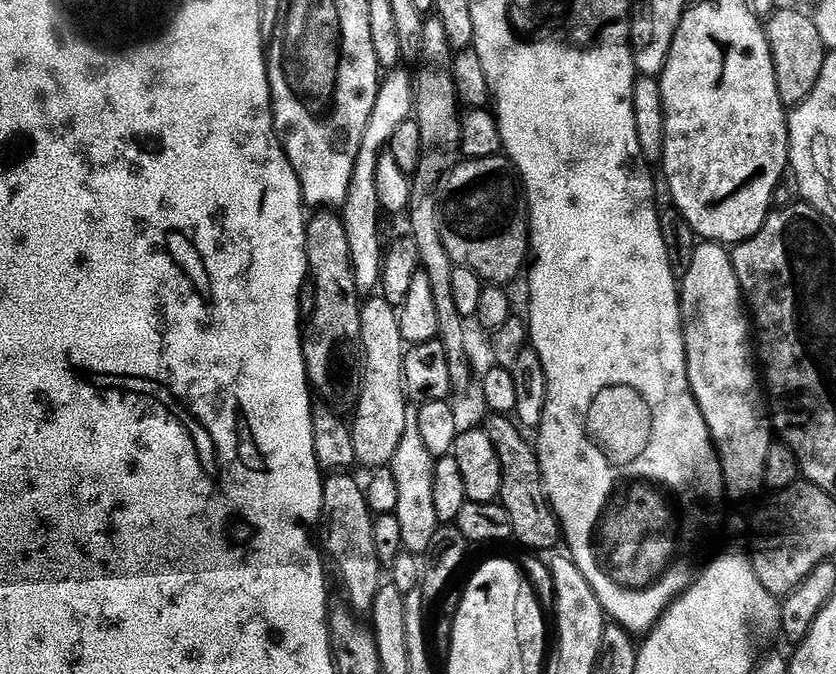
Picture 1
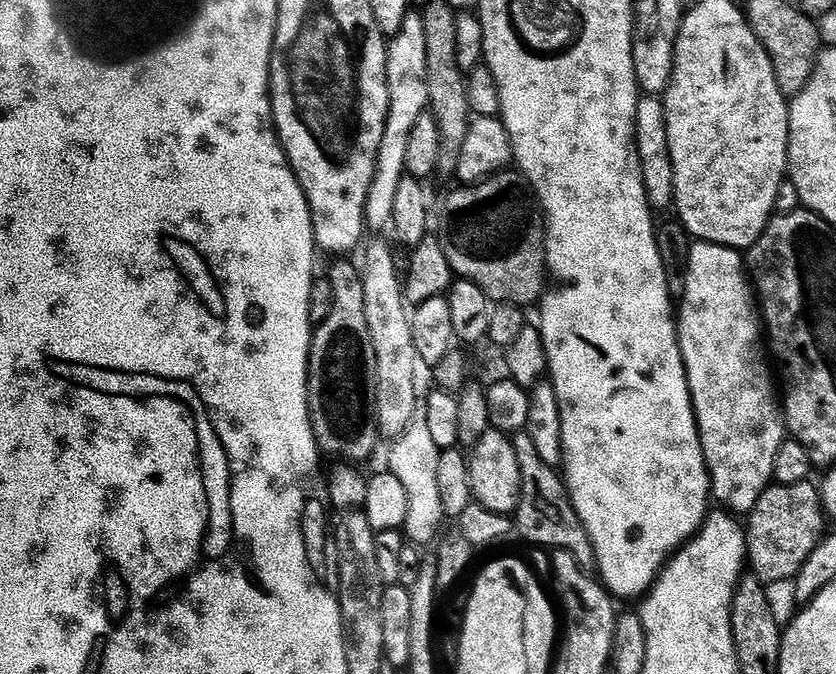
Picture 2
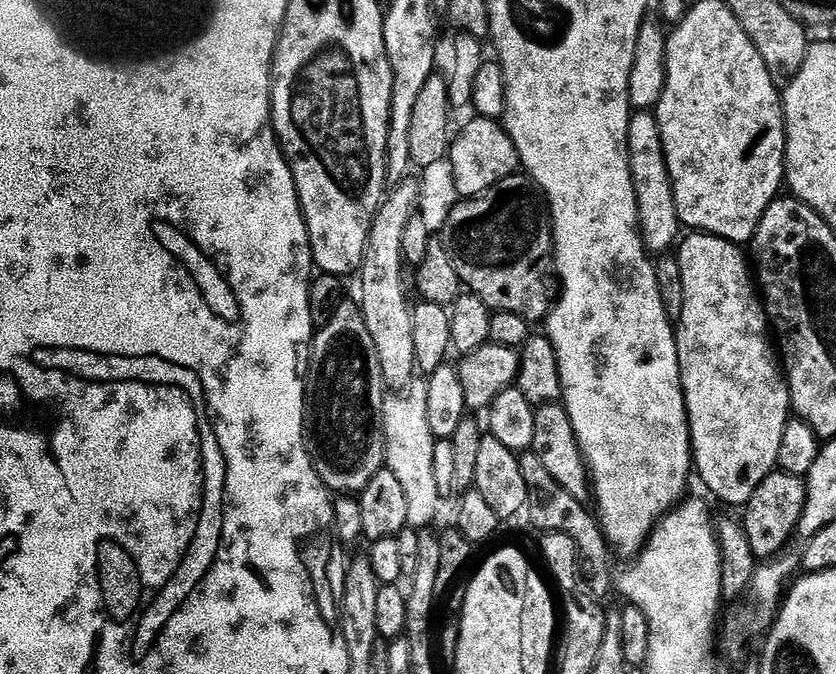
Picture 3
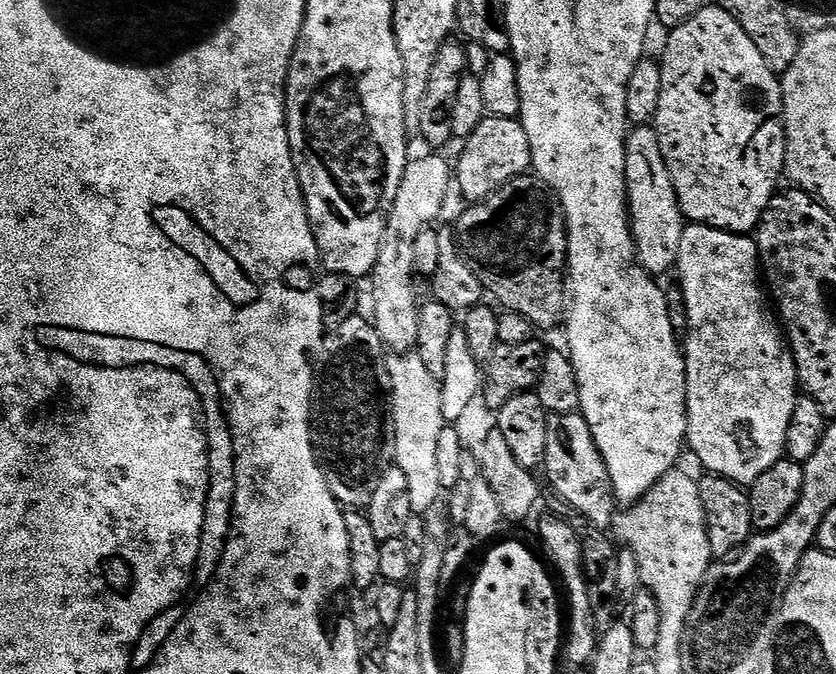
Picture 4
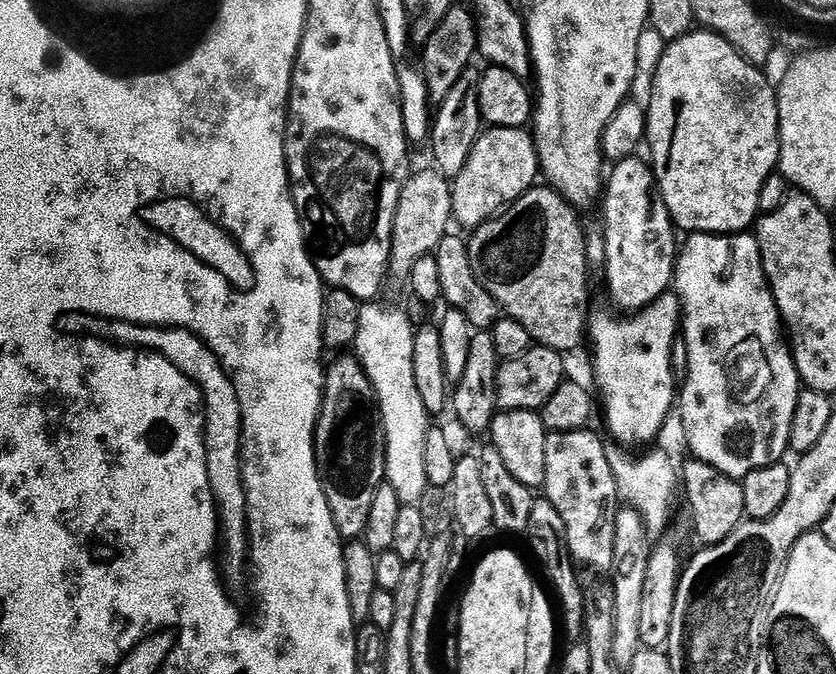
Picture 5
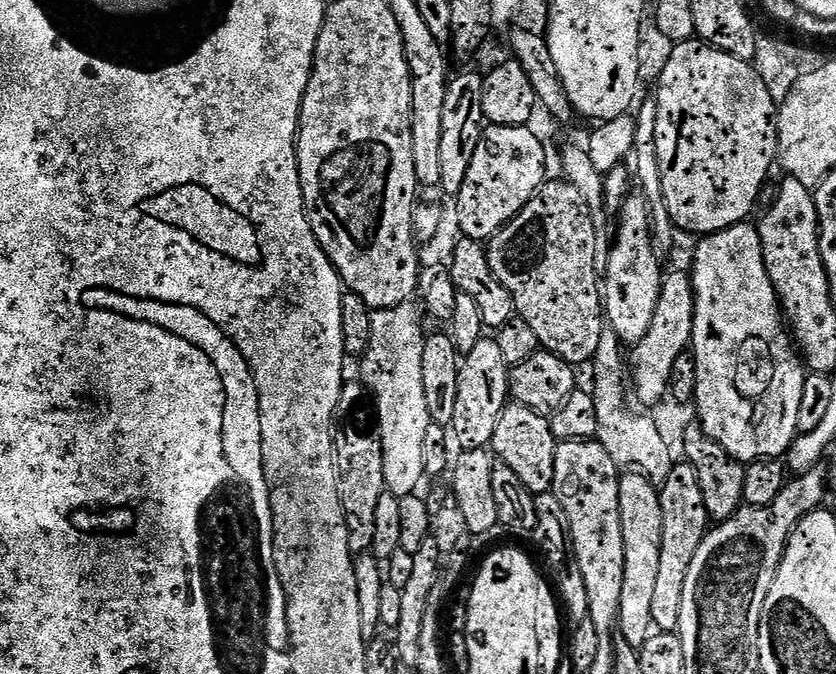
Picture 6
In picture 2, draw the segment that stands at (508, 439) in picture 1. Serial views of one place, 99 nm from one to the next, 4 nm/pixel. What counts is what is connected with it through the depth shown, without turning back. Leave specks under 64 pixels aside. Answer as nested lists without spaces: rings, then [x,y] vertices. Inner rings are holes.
[[[527,434],[515,437],[516,453],[520,459],[522,470],[522,494],[520,505],[514,513],[514,528],[524,540],[532,544],[541,544],[544,548],[568,552],[580,563],[580,569],[589,574],[596,572],[596,555],[594,546],[574,510],[572,500],[568,496],[567,483],[555,467],[542,462],[538,450],[534,450],[534,441]]]

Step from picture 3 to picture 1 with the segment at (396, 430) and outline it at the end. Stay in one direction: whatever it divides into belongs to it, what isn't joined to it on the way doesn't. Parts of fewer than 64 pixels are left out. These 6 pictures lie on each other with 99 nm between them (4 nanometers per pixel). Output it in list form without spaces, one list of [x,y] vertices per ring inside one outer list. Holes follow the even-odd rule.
[[[410,406],[406,410],[406,434],[398,442],[398,450],[391,462],[394,482],[398,482],[398,506],[394,515],[401,526],[402,544],[409,553],[424,554],[439,526],[438,514],[434,514],[434,470],[436,460],[426,450],[422,442],[422,433],[418,431],[418,407]]]

